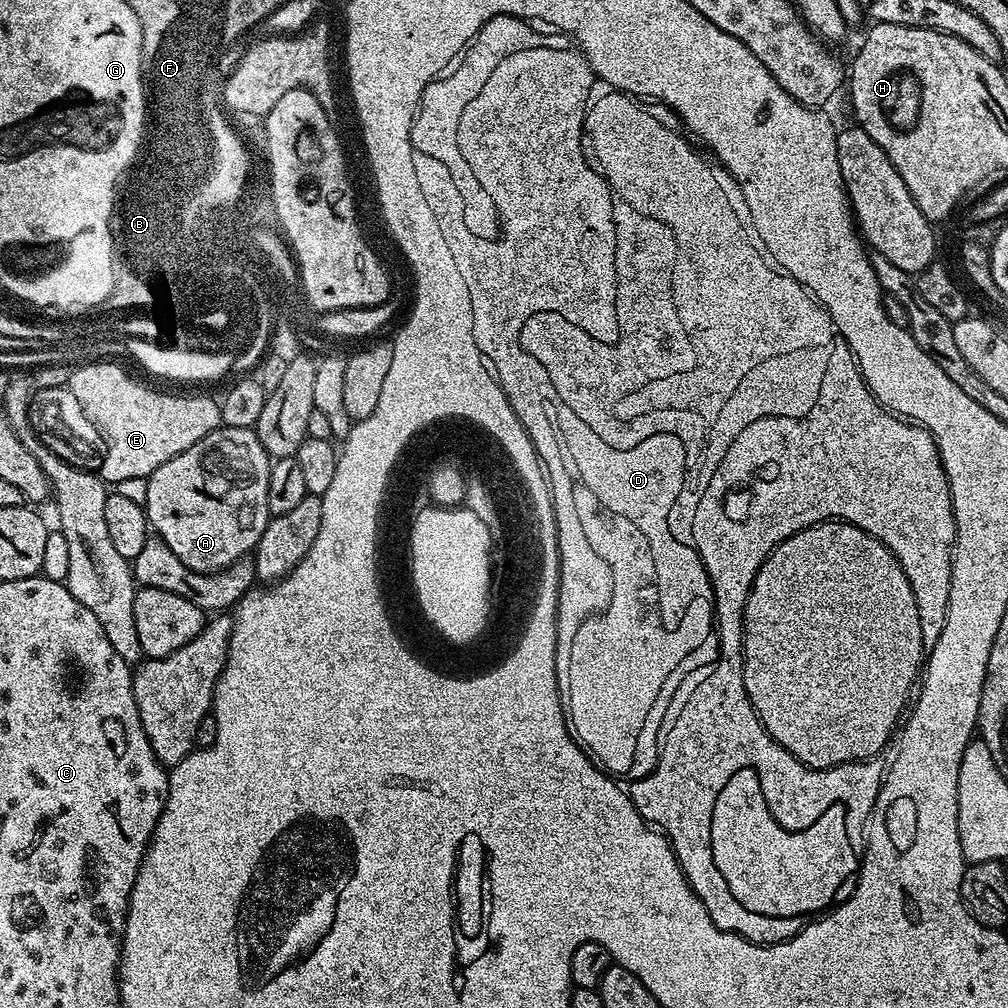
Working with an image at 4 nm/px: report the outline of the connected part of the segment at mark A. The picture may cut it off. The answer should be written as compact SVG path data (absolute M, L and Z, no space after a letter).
M255 428L214 429L206 438L194 442L182 454L162 462L158 470L147 477L147 491L144 507L148 514L151 531L161 536L178 554L178 558L191 572L211 574L228 568L236 560L245 559L262 538L270 519L266 506L266 486L270 482L272 460L262 442L256 437Z

